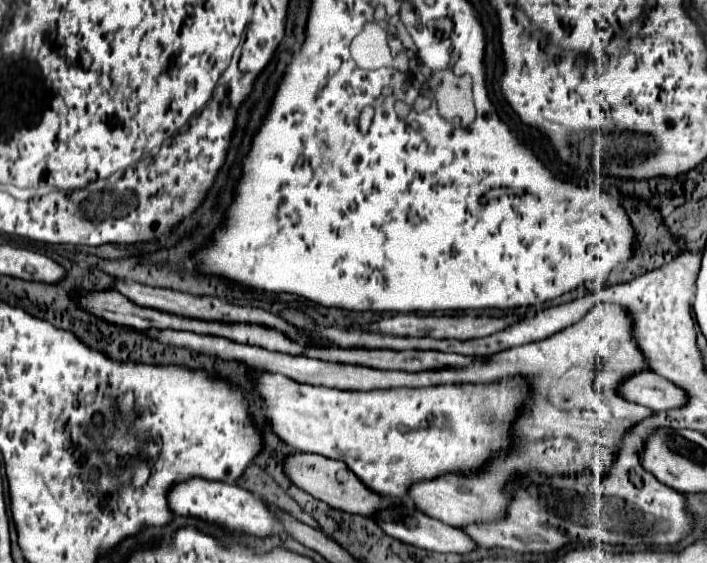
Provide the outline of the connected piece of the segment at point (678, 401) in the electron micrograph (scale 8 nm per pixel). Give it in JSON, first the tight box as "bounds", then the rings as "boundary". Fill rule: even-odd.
{"bounds":[620,372,688,412],"boundary":[[[644,372],[628,378],[624,386],[620,386],[620,394],[624,394],[624,398],[632,398],[632,402],[652,408],[654,412],[668,412],[688,404],[688,394],[656,372]]]}

